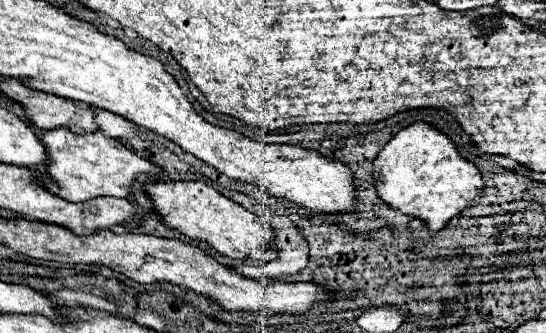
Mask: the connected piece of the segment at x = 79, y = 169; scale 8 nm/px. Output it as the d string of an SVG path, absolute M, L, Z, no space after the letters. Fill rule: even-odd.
M67 128L47 130L41 136L41 144L47 152L47 166L45 174L49 180L39 180L39 184L49 190L51 194L69 200L69 202L83 202L97 196L127 196L131 184L141 176L149 174L151 178L161 176L161 170L145 158L135 156L127 146L119 140L105 136L103 132L91 134L73 134Z

